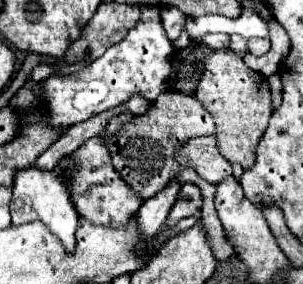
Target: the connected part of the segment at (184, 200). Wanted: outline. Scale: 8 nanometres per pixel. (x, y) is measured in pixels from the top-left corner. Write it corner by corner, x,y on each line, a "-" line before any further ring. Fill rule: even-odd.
184,183
180,189
180,195
176,199
176,205
172,207
168,219
166,219
166,227
174,227
180,219
184,217
192,217
198,215
202,209
202,195
200,189
192,183

